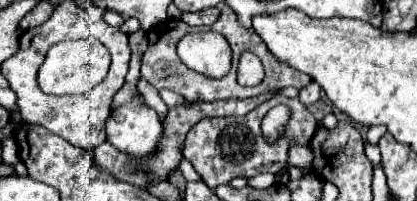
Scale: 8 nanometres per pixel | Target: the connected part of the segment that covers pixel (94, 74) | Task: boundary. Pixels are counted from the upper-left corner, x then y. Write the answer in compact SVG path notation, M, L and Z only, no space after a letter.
M95 39L63 41L47 51L45 63L39 69L39 85L47 95L83 95L89 93L107 75L107 49Z

